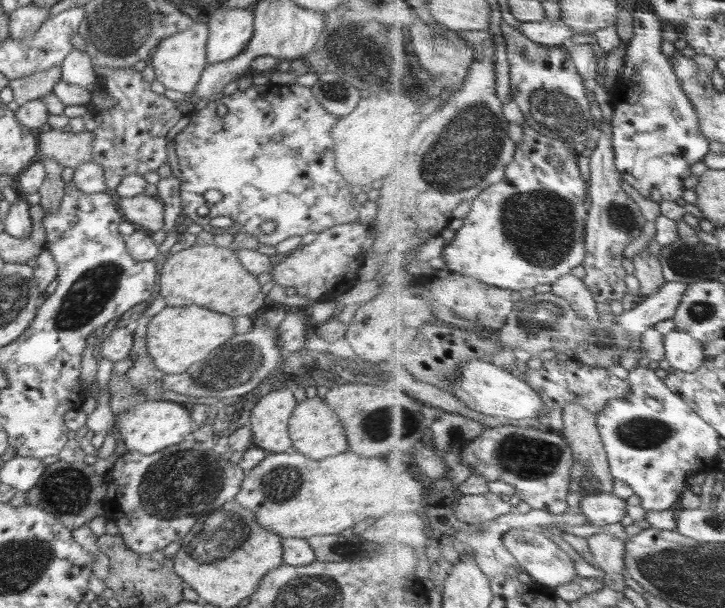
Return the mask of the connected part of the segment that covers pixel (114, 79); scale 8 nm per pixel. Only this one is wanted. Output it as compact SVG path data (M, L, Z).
M134 67L130 68L98 68L98 74L97 77L99 78L99 89L102 91L105 91L110 98L113 99L114 104L110 106L110 108L103 108L99 112L98 111L92 111L92 113L99 113L100 118L102 118L102 123L100 126L98 126L95 130L93 130L94 138L92 139L92 152L94 156L93 162L98 164L99 166L102 166L102 169L104 170L104 175L106 175L106 186L107 186L107 193L115 195L115 188L121 184L122 180L126 176L130 176L132 174L138 174L140 176L144 176L147 173L150 172L156 172L160 166L168 162L168 156L167 156L167 150L166 145L169 143L166 140L166 134L168 134L168 131L182 118L185 116L178 108L177 103L172 102L172 100L169 100L165 94L156 94L156 92L152 92L151 90L151 83L148 83L144 81L144 75L142 75L142 72L138 72L138 70L135 70Z

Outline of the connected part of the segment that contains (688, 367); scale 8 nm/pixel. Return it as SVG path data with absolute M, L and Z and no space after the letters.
M676 329L665 335L667 360L670 366L684 372L696 372L706 359L706 345L686 330Z

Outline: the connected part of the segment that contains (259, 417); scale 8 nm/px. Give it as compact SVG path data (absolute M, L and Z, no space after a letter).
M273 390L254 406L249 417L252 445L268 453L286 452L293 442L288 434L288 421L296 408L293 390Z

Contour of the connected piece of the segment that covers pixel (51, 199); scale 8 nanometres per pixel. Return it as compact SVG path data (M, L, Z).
M43 159L41 164L45 168L46 176L38 191L41 196L39 204L44 212L54 212L58 210L65 193L66 185L62 179L62 172L65 168L54 159Z

